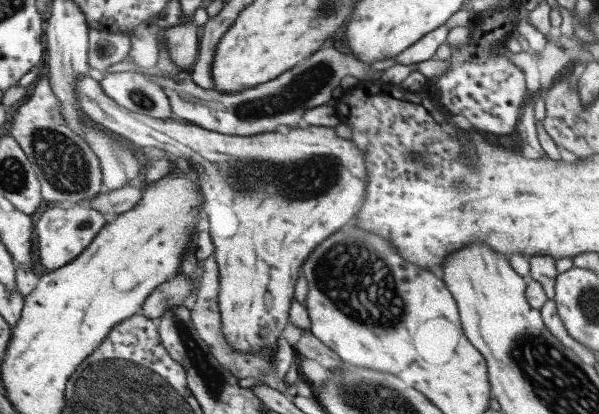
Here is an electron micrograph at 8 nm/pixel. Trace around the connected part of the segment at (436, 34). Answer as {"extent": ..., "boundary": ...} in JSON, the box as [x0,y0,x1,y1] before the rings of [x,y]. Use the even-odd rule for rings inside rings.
{"extent":[388,24,449,66],"boundary":[[[442,24],[423,35],[418,41],[415,41],[406,51],[392,57],[388,63],[398,63],[410,66],[426,59],[434,58],[434,51],[438,45],[445,43],[449,27]]]}

